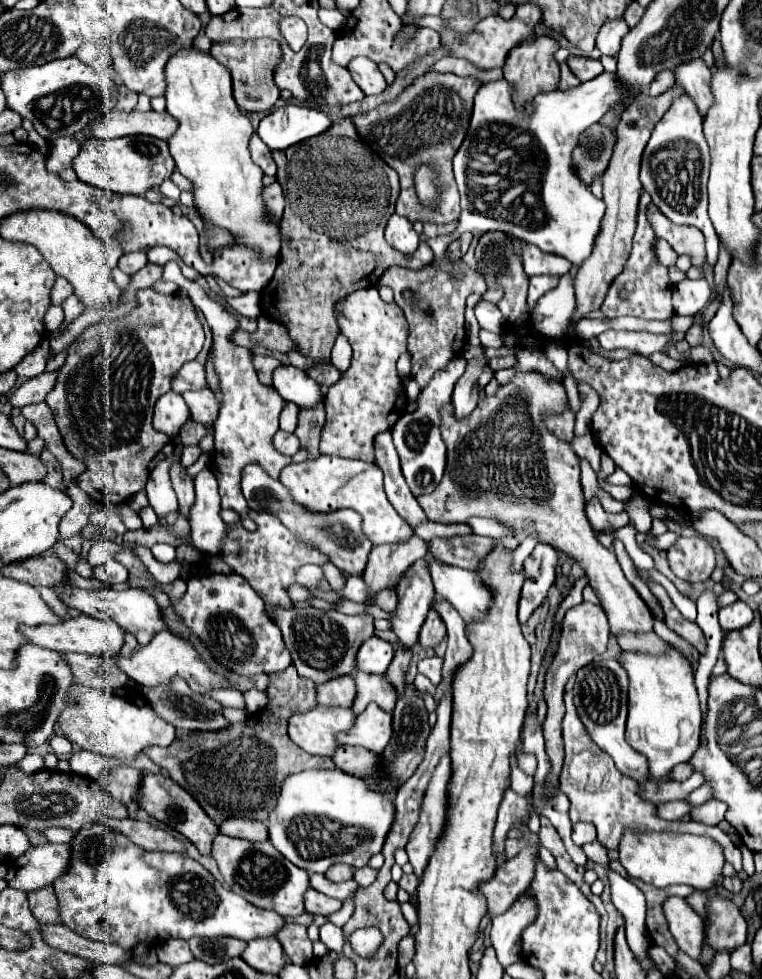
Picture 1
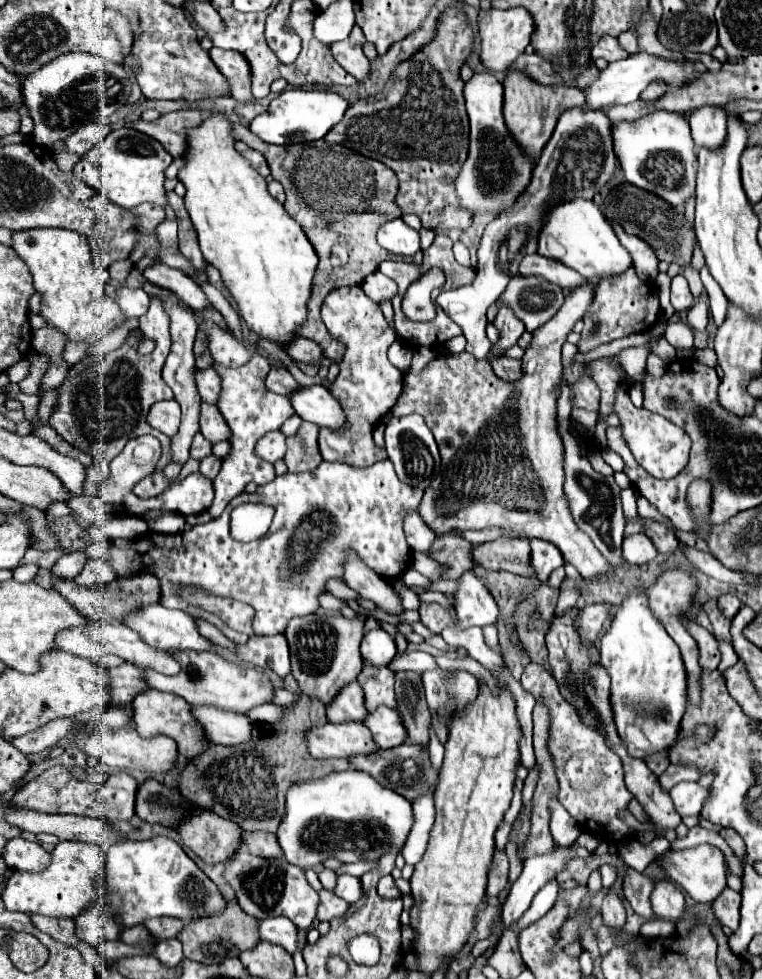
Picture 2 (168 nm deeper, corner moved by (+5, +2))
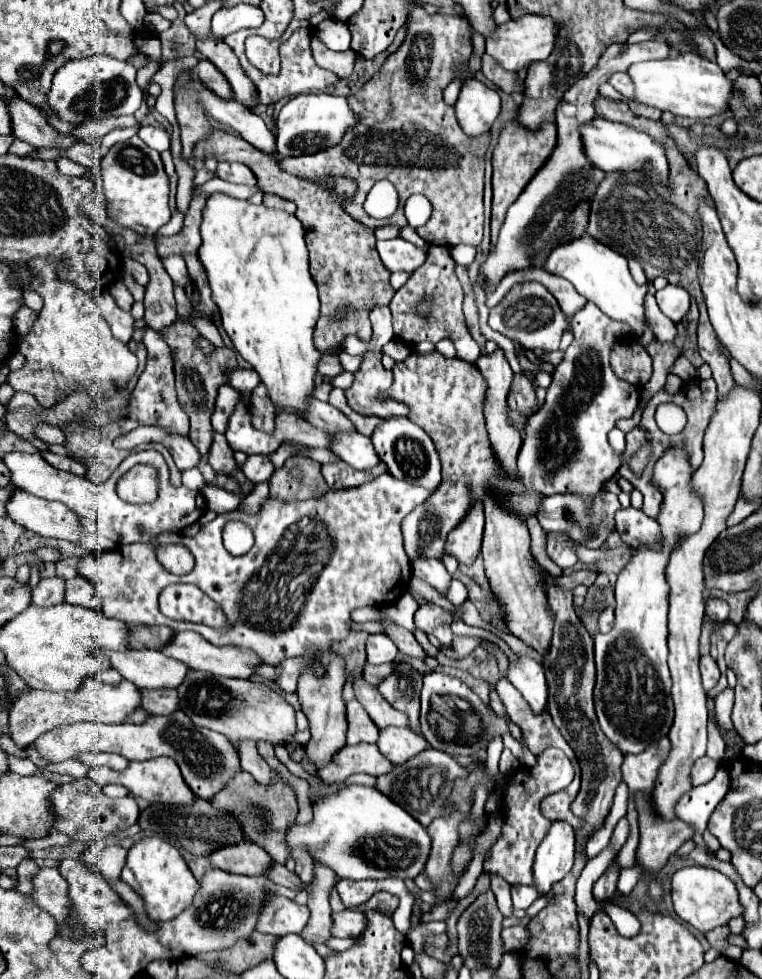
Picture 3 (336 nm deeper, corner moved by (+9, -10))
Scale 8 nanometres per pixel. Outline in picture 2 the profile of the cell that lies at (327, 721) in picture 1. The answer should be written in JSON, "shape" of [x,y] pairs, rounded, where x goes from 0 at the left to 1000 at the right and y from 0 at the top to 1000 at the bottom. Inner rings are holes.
{"shape":[[[428,739],[423,743],[407,745],[402,749],[407,771],[415,775],[436,775],[436,773],[465,773],[483,771],[496,767],[499,763],[491,759],[486,745],[478,739]]]}

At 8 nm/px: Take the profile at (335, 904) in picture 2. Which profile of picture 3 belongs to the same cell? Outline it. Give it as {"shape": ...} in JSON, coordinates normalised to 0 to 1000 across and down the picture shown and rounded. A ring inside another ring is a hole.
{"shape":[[[446,931],[438,933],[438,945],[436,945],[436,957],[470,957],[475,949],[480,947],[480,937],[472,931]]]}

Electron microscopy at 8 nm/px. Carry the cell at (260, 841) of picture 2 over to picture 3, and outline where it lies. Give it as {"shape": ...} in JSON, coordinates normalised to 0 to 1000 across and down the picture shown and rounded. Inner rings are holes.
{"shape":[[[357,882],[357,886],[352,888],[352,892],[346,892],[346,896],[352,896],[362,904],[373,904],[373,906],[381,906],[381,908],[391,908],[394,906],[391,894],[378,890],[373,884],[365,884],[365,882]]]}

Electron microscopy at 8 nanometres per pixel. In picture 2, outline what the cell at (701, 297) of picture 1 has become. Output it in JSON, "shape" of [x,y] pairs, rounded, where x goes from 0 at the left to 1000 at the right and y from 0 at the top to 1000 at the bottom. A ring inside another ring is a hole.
{"shape":[[[887,281],[882,285],[882,312],[885,312],[885,316],[892,320],[892,318],[906,316],[908,309],[911,309],[911,303],[903,295],[903,287],[895,281]]]}

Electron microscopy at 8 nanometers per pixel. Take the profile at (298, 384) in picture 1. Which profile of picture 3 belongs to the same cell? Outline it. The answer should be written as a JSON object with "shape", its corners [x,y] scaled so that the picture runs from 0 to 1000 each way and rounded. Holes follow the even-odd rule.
{"shape":[[[436,442],[433,461],[465,479],[488,479],[499,471],[486,446],[472,442]]]}

